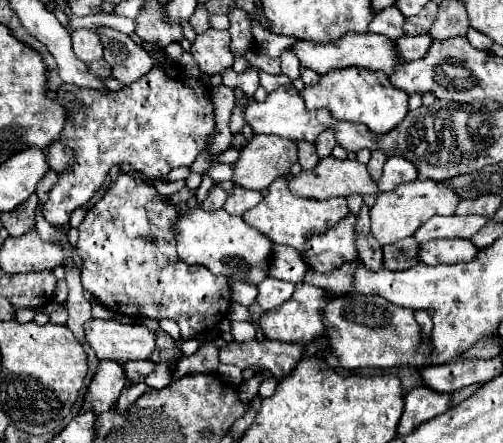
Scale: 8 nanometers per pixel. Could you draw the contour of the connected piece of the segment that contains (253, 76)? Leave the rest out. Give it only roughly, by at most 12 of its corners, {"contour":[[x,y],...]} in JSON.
{"contour":[[229,68],[221,75],[224,85],[240,88],[253,96],[259,88],[257,70],[236,73]]}

